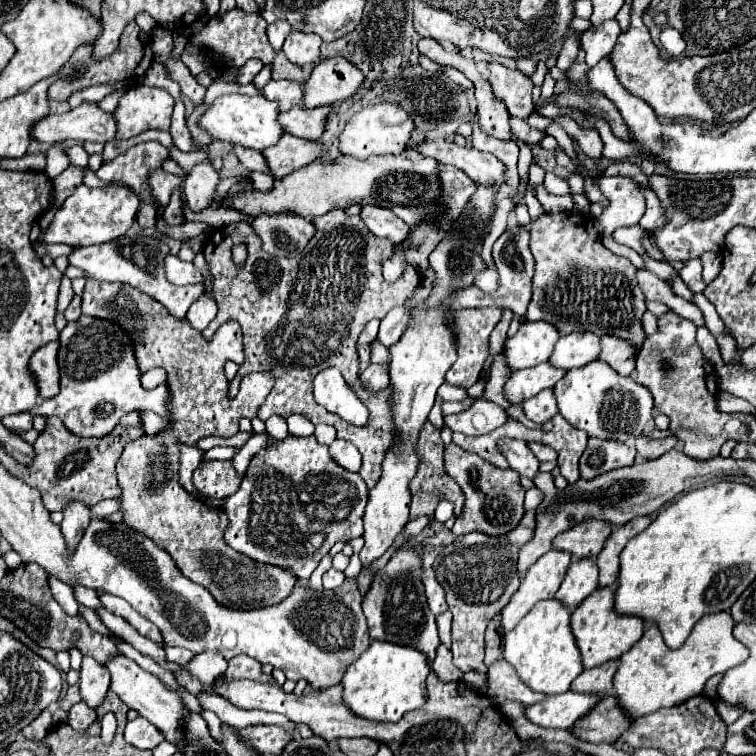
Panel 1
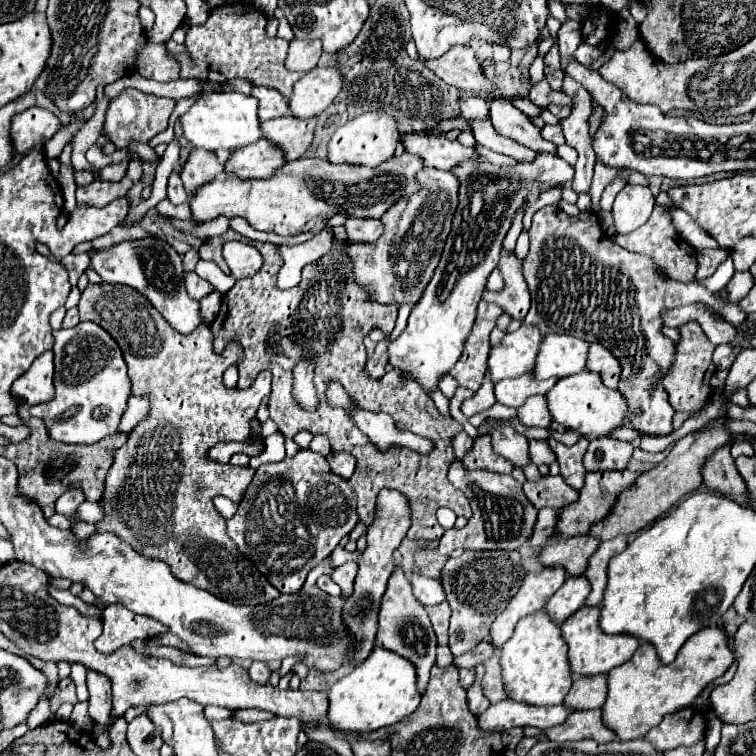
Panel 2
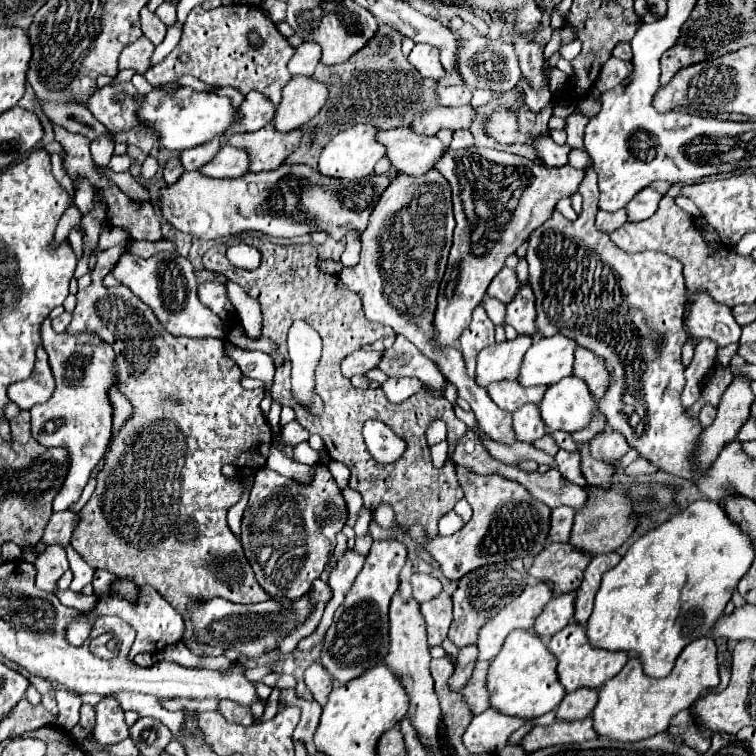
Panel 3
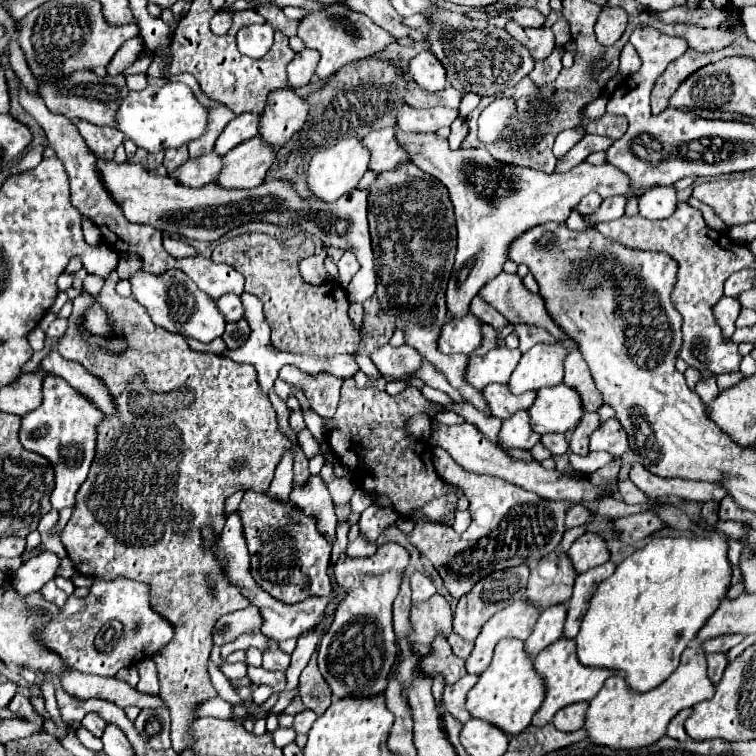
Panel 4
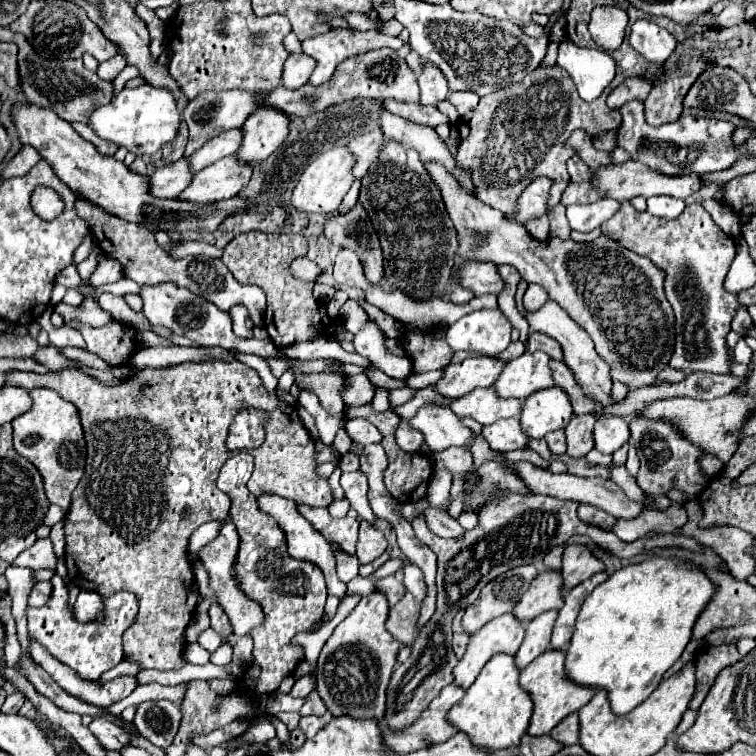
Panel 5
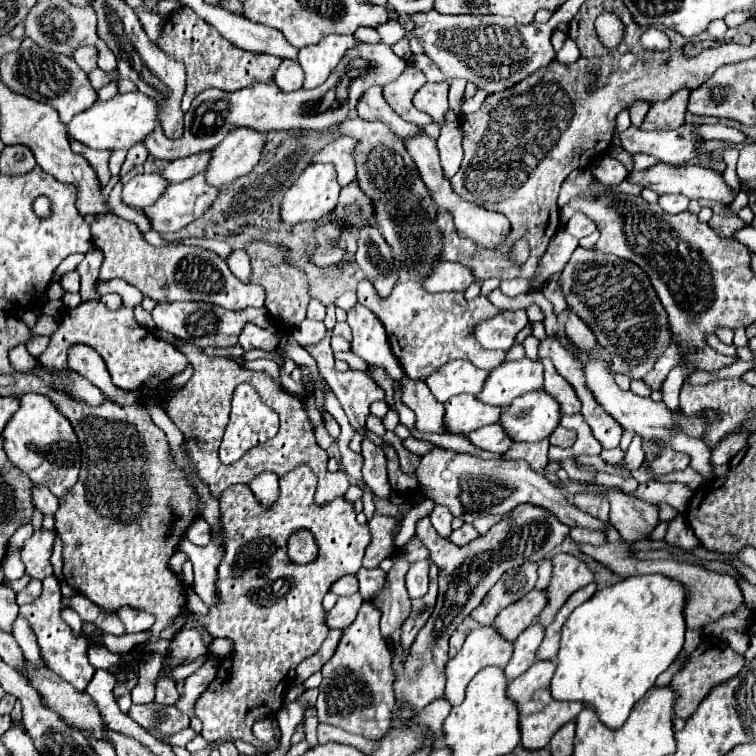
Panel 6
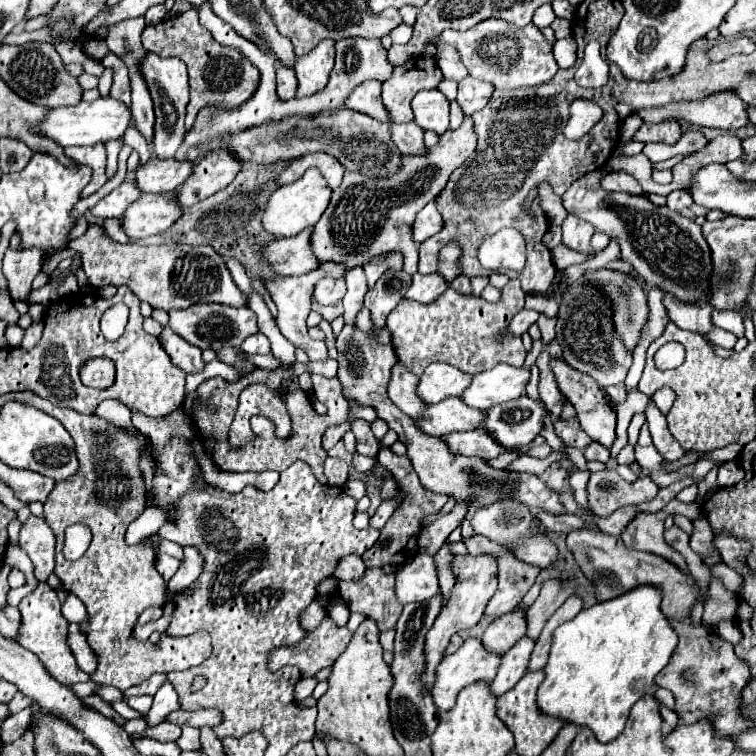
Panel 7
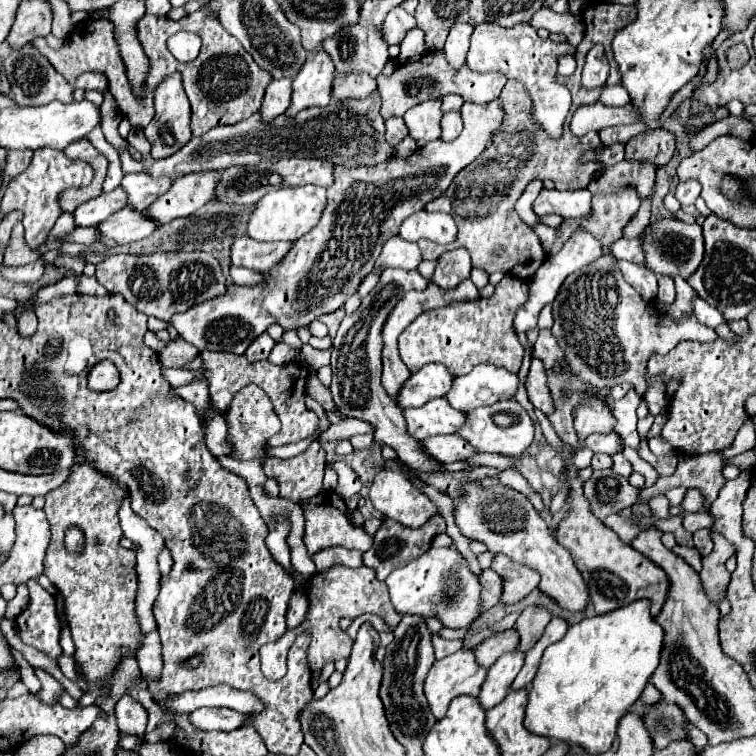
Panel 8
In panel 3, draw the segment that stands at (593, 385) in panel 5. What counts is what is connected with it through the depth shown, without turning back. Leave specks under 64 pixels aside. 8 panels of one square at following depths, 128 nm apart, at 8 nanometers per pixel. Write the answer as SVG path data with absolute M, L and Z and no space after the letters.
M502 268L500 274L490 282L488 296L498 298L502 304L510 304L518 294L518 290L520 290L520 282L516 278L516 272L510 268Z

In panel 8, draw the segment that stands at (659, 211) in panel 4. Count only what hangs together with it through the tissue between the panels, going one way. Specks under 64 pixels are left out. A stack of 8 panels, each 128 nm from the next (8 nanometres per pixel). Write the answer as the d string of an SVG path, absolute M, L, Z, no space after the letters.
M690 180L690 182L684 182L684 184L678 184L678 188L676 188L676 198L678 198L678 202L682 204L682 206L688 206L688 204L694 204L694 200L700 196L700 184L698 182L694 182L694 180Z

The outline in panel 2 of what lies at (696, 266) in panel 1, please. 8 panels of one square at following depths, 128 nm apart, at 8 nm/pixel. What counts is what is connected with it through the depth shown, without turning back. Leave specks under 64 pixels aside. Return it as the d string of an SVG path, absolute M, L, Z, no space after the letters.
M730 252L728 256L720 266L718 266L718 270L714 272L714 276L710 276L708 280L698 280L702 286L708 286L712 292L718 292L718 290L722 290L726 284L728 284L728 280L732 278L732 272L735 272L732 256Z

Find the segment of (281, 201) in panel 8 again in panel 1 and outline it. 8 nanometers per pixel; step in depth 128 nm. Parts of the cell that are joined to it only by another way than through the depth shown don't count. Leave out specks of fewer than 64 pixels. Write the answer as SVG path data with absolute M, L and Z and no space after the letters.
M376 104L360 110L350 118L344 132L340 134L338 150L346 156L384 156L384 154L400 154L410 138L410 132L414 130L414 124L406 112L396 104Z

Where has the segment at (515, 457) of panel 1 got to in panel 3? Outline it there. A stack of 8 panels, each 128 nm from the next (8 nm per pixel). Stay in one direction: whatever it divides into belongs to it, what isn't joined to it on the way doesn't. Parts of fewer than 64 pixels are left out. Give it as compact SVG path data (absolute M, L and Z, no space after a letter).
M428 170L422 176L396 176L370 214L368 228L362 234L360 264L346 268L340 278L348 290L360 294L368 320L386 324L396 334L406 336L406 340L410 340L438 366L444 378L458 388L458 396L472 406L480 428L492 440L500 444L514 444L516 436L512 436L512 414L492 404L488 392L468 376L458 348L440 348L432 338L436 334L432 326L436 298L452 246L452 230L452 196L448 182L440 176L440 172Z

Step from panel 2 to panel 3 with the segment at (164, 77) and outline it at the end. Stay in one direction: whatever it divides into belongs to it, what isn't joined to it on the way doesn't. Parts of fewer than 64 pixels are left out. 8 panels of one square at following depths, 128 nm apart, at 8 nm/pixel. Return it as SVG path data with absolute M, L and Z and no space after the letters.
M142 36L142 38L138 38L132 44L128 44L122 50L122 54L118 58L118 66L120 66L120 70L132 68L138 74L144 74L150 68L150 56L152 56L152 52L154 52L154 44L148 38Z

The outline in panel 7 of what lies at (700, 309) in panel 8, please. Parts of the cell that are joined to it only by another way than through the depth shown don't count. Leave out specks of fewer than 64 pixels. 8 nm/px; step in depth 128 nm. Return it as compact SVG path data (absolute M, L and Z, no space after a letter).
M712 310L712 324L716 328L724 328L728 332L732 332L734 336L744 336L744 324L742 324L742 316L730 310Z

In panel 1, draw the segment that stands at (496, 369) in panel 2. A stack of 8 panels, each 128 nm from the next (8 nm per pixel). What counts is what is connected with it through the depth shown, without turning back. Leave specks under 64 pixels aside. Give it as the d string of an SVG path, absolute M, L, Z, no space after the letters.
M544 322L522 324L512 338L506 338L504 344L506 366L510 368L510 372L516 372L546 362L558 336L560 334L556 332L556 328L552 328L552 324Z

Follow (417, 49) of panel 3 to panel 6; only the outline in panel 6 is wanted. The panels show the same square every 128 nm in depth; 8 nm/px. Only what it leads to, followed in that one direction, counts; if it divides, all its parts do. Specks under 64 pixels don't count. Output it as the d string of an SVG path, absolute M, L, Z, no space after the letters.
M426 82L414 94L414 106L420 112L426 112L436 124L444 124L444 114L448 112L448 84Z

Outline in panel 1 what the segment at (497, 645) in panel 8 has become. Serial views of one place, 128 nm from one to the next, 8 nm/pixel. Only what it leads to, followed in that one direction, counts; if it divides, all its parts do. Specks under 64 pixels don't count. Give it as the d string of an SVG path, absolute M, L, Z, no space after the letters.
M588 520L586 524L576 524L576 528L562 532L562 536L556 536L552 548L568 552L572 560L596 558L596 554L604 546L604 540L608 540L610 534L610 524L604 524L600 520Z

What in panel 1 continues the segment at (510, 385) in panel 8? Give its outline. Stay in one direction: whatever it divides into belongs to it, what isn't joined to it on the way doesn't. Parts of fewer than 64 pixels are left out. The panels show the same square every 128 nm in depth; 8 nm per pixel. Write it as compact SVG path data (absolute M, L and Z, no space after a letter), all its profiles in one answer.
M572 332L568 336L558 338L548 362L554 368L570 370L570 368L590 364L592 360L596 360L598 354L600 354L600 338L596 334Z

